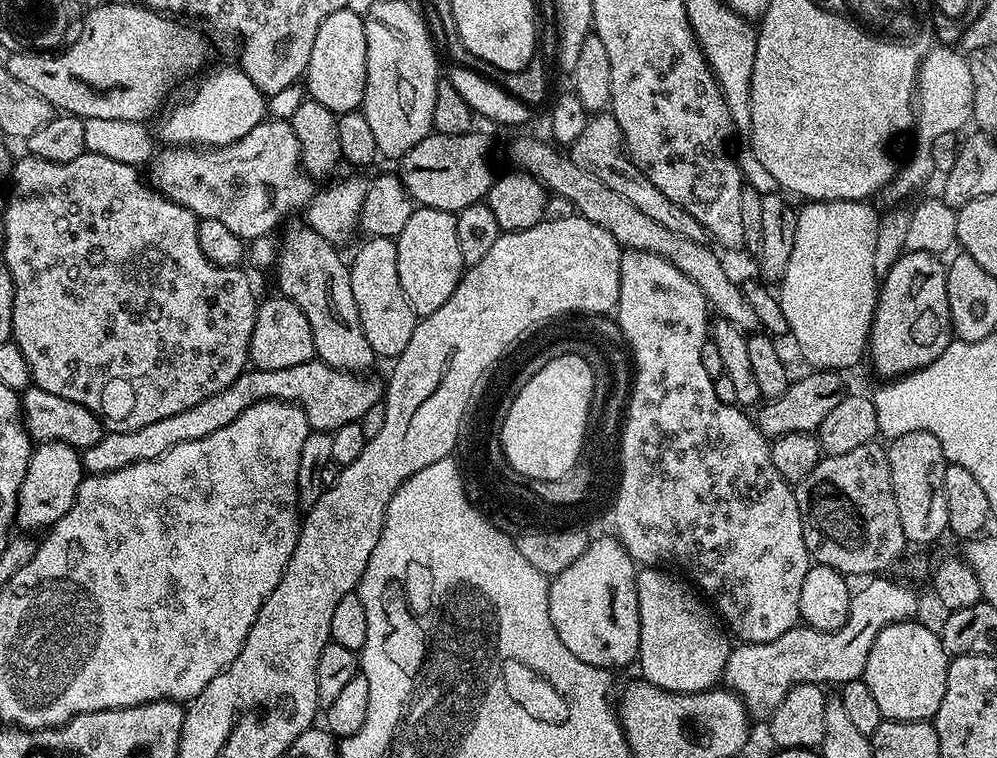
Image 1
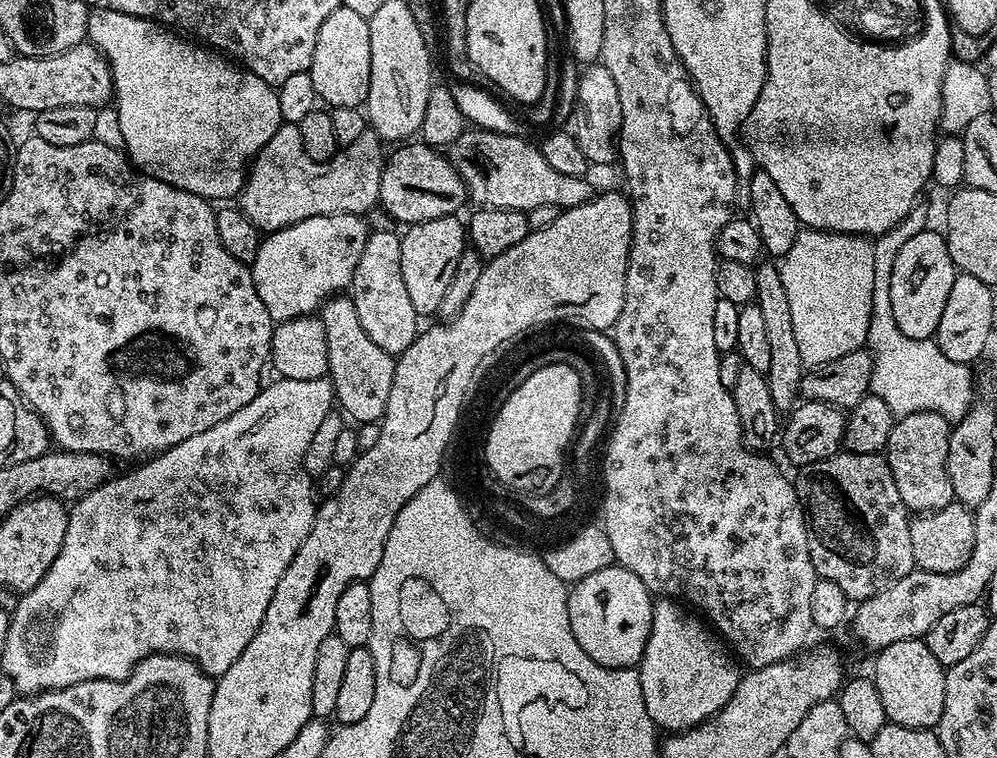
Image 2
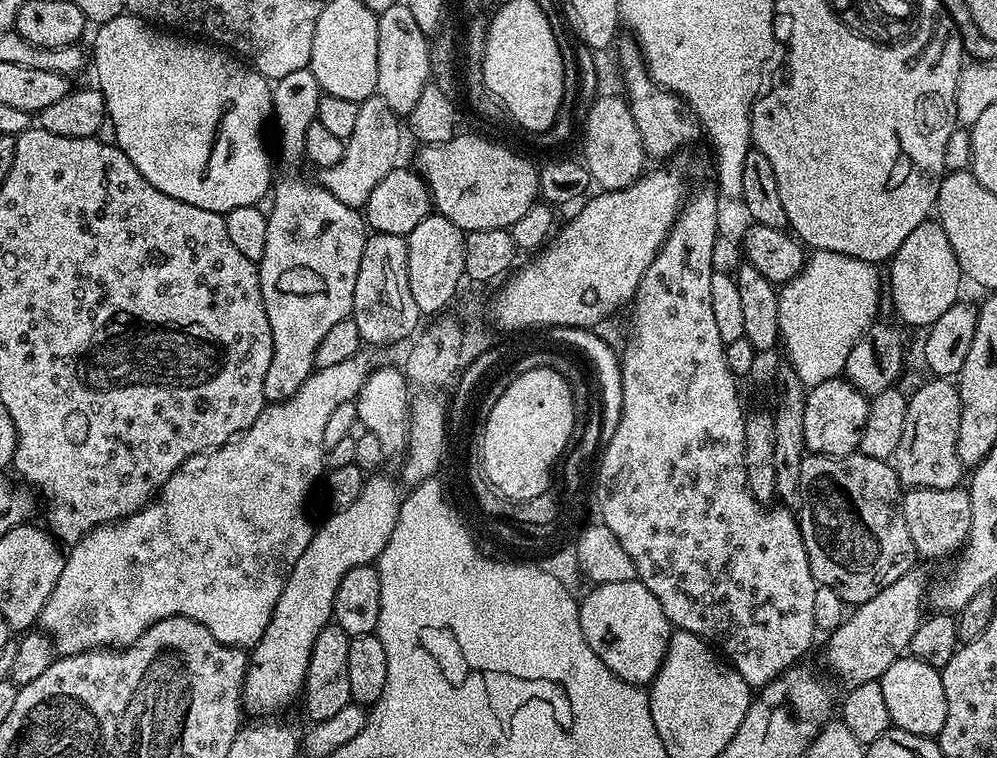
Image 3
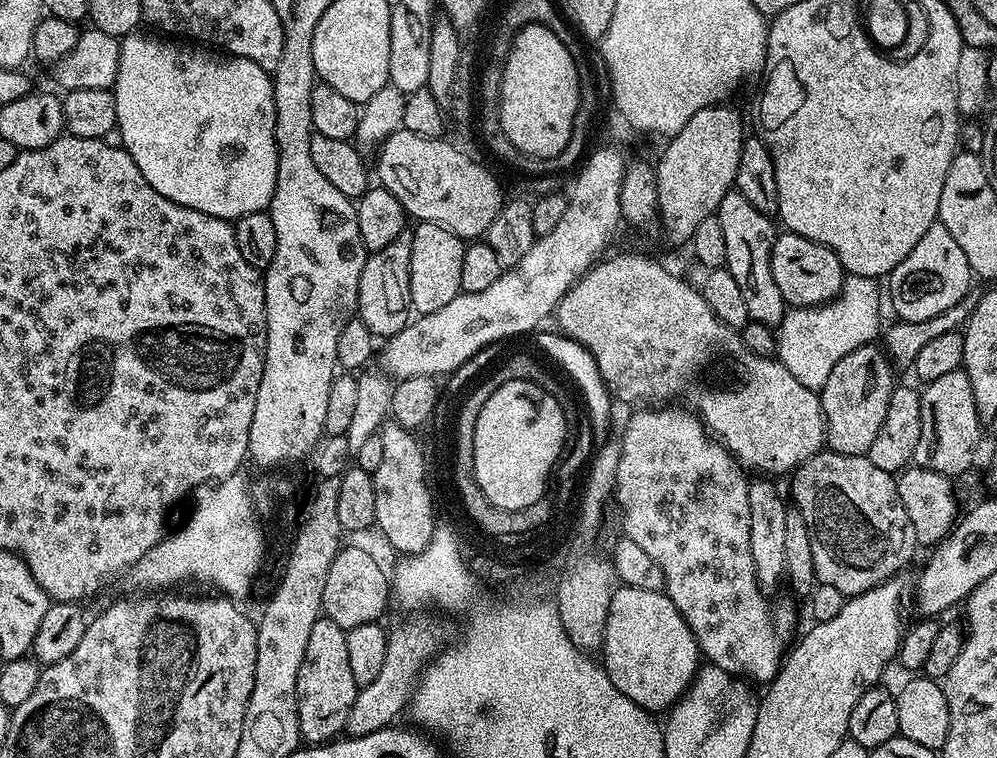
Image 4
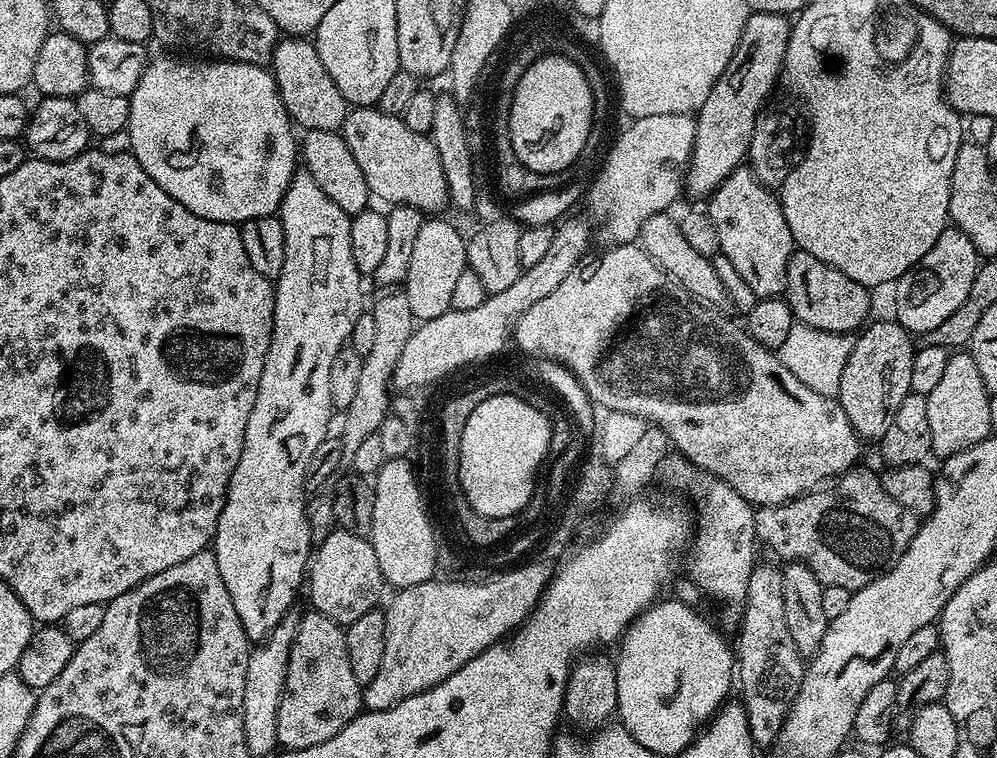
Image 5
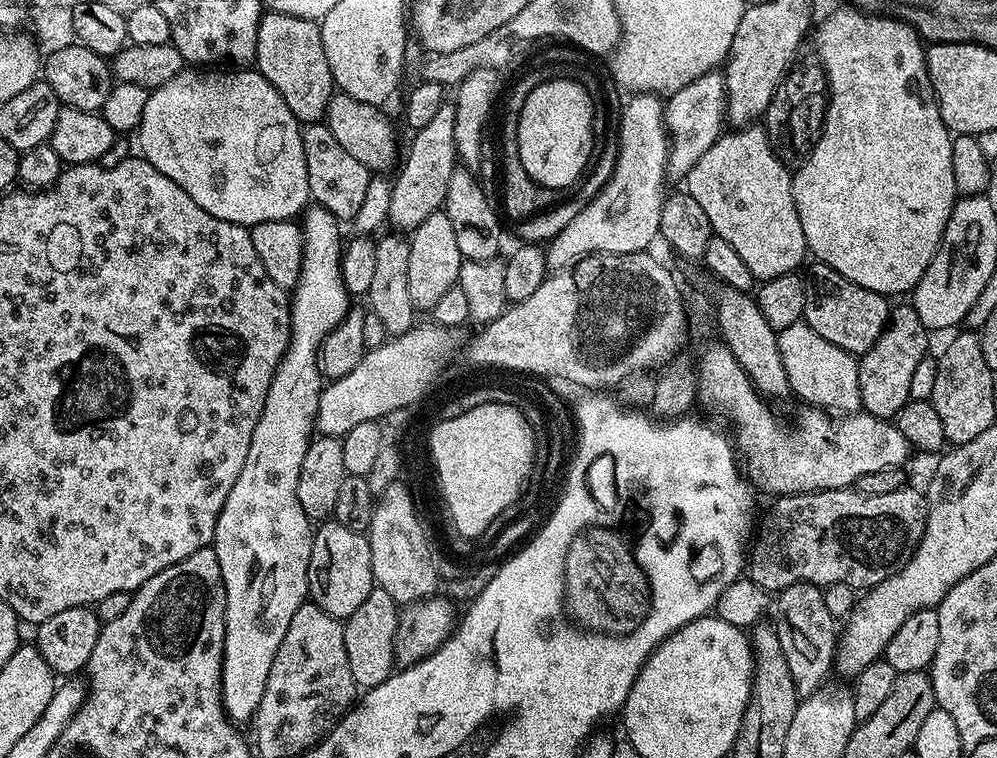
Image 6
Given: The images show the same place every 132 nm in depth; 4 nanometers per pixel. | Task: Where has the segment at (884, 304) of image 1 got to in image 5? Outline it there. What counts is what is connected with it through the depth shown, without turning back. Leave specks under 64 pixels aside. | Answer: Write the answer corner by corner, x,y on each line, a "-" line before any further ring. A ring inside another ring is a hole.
955,226
944,228
942,234
938,234
938,242
934,242
923,258
896,281
896,323
913,334
942,326
942,322
946,322
946,318
950,318
950,314
954,314
954,310
966,302
977,267
978,254
974,250
974,242
970,242
970,238
966,238
966,234
962,234
962,230

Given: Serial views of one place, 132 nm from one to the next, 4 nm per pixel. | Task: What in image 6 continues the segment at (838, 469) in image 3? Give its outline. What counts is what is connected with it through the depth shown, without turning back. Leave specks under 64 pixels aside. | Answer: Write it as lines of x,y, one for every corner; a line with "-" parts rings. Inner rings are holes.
905,486
903,488
899,488
896,492
891,492
890,494
878,494
877,496
863,496
862,493
858,490
853,490
852,488
840,488
838,490
826,490
825,492
806,492
802,496
782,496
779,497
775,501
776,504
772,509
769,510
768,513
764,516
764,521
759,521
758,531
754,536
754,543
750,548
750,563
747,565
746,572
750,579
757,584
757,586
762,587
769,594
779,594
783,588
789,588
790,586
794,586
795,584
818,584
821,586
827,586
830,584
848,584
852,588
857,590
871,590
876,587
877,584
881,584
887,576
893,576
895,572
900,572
902,570
902,566
906,566
906,562
910,562
910,558
916,553
916,547
920,544
920,539
922,538
922,534
926,530
926,518
928,517
928,502
923,491
920,492
916,488
911,488
911,486

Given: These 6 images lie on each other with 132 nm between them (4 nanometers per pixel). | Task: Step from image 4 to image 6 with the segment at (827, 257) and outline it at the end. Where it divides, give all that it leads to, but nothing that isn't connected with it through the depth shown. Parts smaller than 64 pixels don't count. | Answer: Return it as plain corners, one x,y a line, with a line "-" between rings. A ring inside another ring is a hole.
819,262
813,263
813,265
813,268
808,272
808,276
806,275
804,286
805,308
803,323
811,326
818,334
822,334
822,338
826,338
826,342
834,342
834,346
852,353
857,358
863,356
865,352
872,349
874,342
878,342
878,338
884,333
884,329
888,327
890,315
889,297
878,294
874,290
866,290
866,286
858,286
854,282
842,278
842,274
838,274
838,270
834,270
830,266

